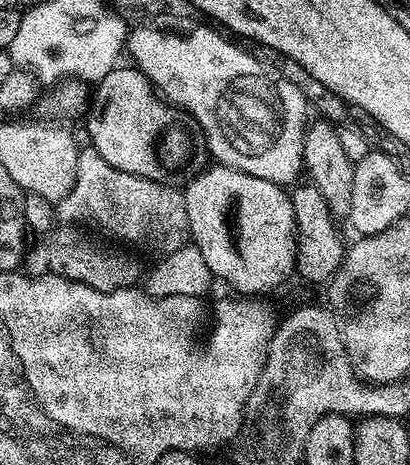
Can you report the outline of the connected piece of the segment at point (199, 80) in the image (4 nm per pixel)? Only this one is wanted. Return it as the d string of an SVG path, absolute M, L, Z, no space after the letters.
M134 27L129 30L128 36L124 42L125 52L130 52L133 68L139 69L144 74L147 80L150 81L151 86L171 106L177 107L183 114L188 115L190 113L189 120L202 128L202 133L206 136L206 145L210 148L210 153L214 156L215 162L227 165L233 169L239 169L244 171L248 175L256 175L256 179L268 179L272 183L286 187L291 183L299 180L298 172L303 172L304 166L302 163L302 134L308 124L308 116L306 117L306 108L308 108L308 102L304 94L302 94L287 77L283 77L281 72L277 68L269 69L271 66L267 62L261 61L260 58L255 57L253 52L247 51L246 53L242 49L237 49L232 42L229 41L229 36L221 37L217 33L219 30L214 29L194 29L191 33L161 33L158 29L150 29L154 27Z

